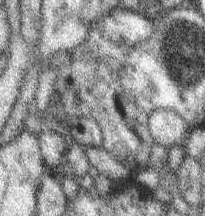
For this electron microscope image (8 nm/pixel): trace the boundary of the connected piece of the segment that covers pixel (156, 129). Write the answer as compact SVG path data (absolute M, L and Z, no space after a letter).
M166 110L151 112L147 117L147 127L153 143L165 148L182 146L189 130L180 116Z

